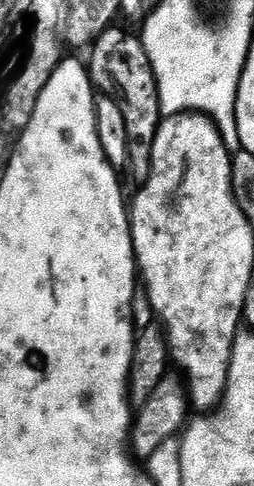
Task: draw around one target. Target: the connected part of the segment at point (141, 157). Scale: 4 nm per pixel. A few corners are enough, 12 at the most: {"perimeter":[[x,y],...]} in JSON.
{"perimeter":[[104,31],[91,46],[97,88],[124,83],[128,171],[148,178],[162,118],[143,42]]}

